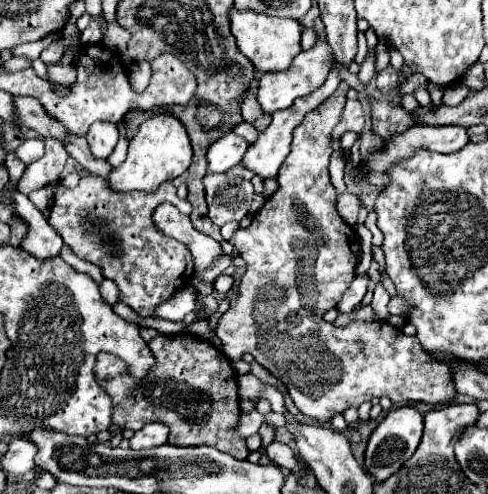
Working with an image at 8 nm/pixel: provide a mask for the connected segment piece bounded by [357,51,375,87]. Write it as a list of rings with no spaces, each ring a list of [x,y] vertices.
[[[369,51],[369,55],[367,55],[365,63],[361,65],[361,69],[359,69],[357,77],[359,77],[359,81],[361,81],[365,87],[367,87],[367,85],[369,85],[369,81],[375,77],[375,57],[373,57],[373,53],[371,53],[371,51]]]

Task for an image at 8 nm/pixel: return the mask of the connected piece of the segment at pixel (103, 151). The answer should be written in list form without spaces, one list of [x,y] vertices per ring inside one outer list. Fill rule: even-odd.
[[[97,121],[89,127],[87,131],[87,141],[89,141],[89,149],[97,159],[107,159],[119,139],[119,131],[115,127],[115,123],[107,123],[107,121]]]

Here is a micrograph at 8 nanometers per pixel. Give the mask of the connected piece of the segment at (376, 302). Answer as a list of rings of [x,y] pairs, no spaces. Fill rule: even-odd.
[[[381,281],[376,284],[371,306],[375,311],[378,320],[387,321],[390,313],[387,309],[387,305],[391,299],[391,296],[384,288]]]

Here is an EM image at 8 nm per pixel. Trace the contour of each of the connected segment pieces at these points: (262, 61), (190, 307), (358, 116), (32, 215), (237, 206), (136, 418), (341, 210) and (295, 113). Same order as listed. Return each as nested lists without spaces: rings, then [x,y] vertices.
[[[233,9],[231,17],[231,33],[237,41],[239,51],[255,65],[257,71],[283,71],[291,65],[293,57],[301,51],[299,47],[299,39],[301,39],[301,25],[295,19],[279,19],[279,17],[269,17],[269,15],[261,15],[253,9],[245,11],[245,9]]]
[[[187,285],[183,289],[179,289],[169,301],[159,305],[155,315],[163,317],[163,319],[171,319],[171,321],[181,321],[187,313],[195,311],[195,299],[197,299],[195,287]]]
[[[347,99],[347,107],[343,109],[339,125],[333,129],[333,139],[339,139],[345,131],[357,131],[363,129],[363,107],[357,99]]]
[[[15,189],[15,213],[27,223],[29,231],[21,241],[21,247],[39,259],[53,259],[61,255],[63,239],[61,235],[47,223],[41,211]]]
[[[213,175],[203,177],[203,187],[209,205],[209,219],[215,225],[225,225],[229,221],[241,221],[249,213],[253,199],[253,185],[235,175]]]
[[[191,333],[157,335],[149,341],[149,349],[155,357],[155,365],[141,381],[129,377],[127,365],[119,357],[99,354],[94,373],[99,385],[111,397],[115,409],[111,431],[119,427],[139,431],[147,423],[159,421],[169,427],[169,445],[209,445],[235,459],[247,459],[249,451],[245,447],[245,439],[235,429],[241,409],[233,363],[213,347],[213,343],[197,341],[197,335]]]
[[[345,192],[337,197],[337,211],[345,219],[345,223],[351,227],[357,223],[359,207],[361,207],[361,201],[355,195]]]
[[[333,69],[333,73],[329,73],[329,77],[325,79],[325,83],[321,85],[321,89],[315,89],[313,93],[309,93],[309,95],[305,95],[305,97],[299,97],[289,109],[285,109],[285,111],[277,111],[277,113],[273,113],[273,121],[271,121],[271,125],[263,131],[263,133],[259,133],[259,139],[257,139],[257,143],[255,145],[251,145],[249,149],[247,149],[247,153],[245,153],[245,157],[243,157],[243,163],[245,163],[245,167],[247,169],[251,169],[251,171],[255,171],[259,177],[263,177],[263,179],[271,179],[271,177],[277,177],[277,173],[279,173],[279,167],[283,165],[283,161],[285,161],[285,157],[289,155],[289,145],[291,145],[291,137],[293,137],[293,129],[303,121],[303,117],[311,111],[311,109],[315,109],[315,107],[319,107],[335,89],[337,89],[337,85],[339,85],[339,73],[337,73],[337,69]]]

